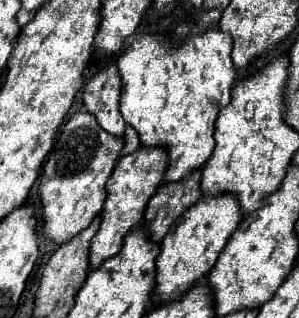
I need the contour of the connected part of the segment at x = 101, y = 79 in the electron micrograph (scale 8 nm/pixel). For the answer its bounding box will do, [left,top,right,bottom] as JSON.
[83,62,125,136]

